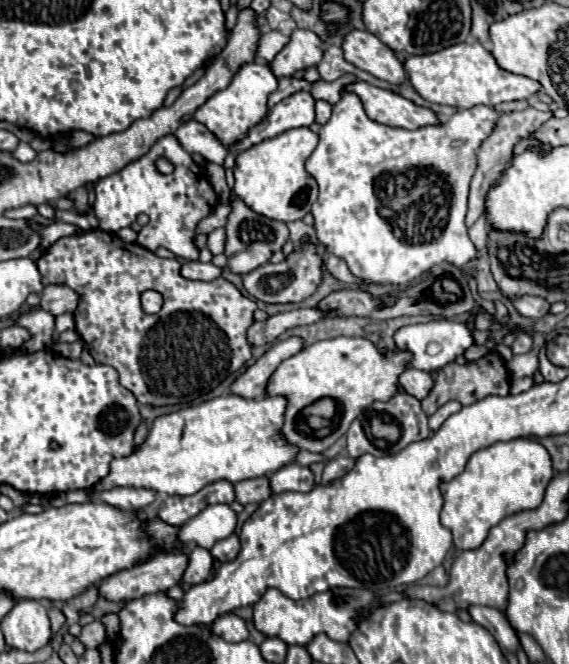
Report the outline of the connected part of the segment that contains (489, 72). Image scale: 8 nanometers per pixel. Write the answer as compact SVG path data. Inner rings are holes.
M461 42L457 46L449 46L433 54L411 56L405 60L405 70L407 70L407 76L413 88L425 100L435 102L435 104L453 106L453 108L471 108L477 104L495 106L495 104L511 102L511 100L525 100L541 88L539 82L527 76L511 74L499 68L497 60L479 42L473 42L473 44Z

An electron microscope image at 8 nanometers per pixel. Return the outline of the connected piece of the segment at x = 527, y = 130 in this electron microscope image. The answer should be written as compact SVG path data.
M527 108L523 112L509 112L509 114L501 114L497 128L493 130L493 134L481 144L479 148L479 166L477 172L471 180L471 190L469 190L469 210L467 210L467 218L465 218L465 226L471 228L475 224L475 220L483 214L485 210L485 194L489 192L489 186L493 186L493 182L497 182L497 178L501 176L501 170L505 170L505 166L509 164L509 158L513 156L513 146L529 136L531 132L535 132L543 122L547 122L553 114L551 112L539 112L535 108Z

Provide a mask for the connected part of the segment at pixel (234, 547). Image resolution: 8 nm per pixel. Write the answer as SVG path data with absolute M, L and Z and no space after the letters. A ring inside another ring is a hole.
M231 534L229 538L215 542L215 546L213 546L209 552L211 552L211 556L217 558L219 562L229 562L229 560L233 560L233 558L239 554L239 548L241 548L241 546L239 546L237 534Z

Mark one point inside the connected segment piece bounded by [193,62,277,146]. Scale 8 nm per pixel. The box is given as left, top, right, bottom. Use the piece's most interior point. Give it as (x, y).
(230, 114)

